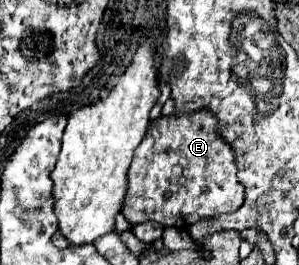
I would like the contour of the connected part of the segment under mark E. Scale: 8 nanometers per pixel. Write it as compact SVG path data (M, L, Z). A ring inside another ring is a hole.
M197 110L191 114L171 114L159 116L149 122L143 142L137 146L133 164L127 174L127 194L123 200L123 216L131 226L143 222L159 222L163 226L191 226L199 220L213 218L225 212L235 212L245 200L245 186L237 178L237 164L235 164L235 150L221 138L217 132L219 120L211 110ZM175 166L181 166L183 172L179 176L179 184L171 182Z

